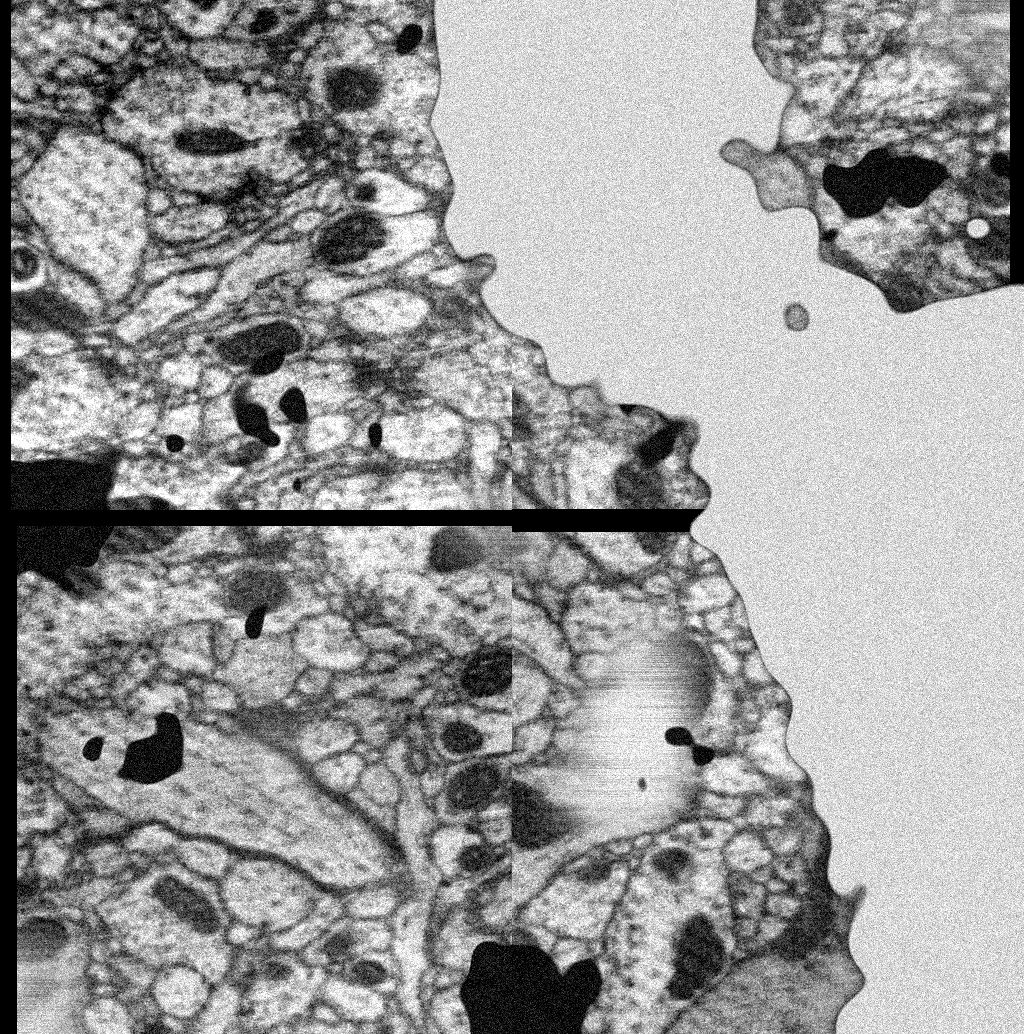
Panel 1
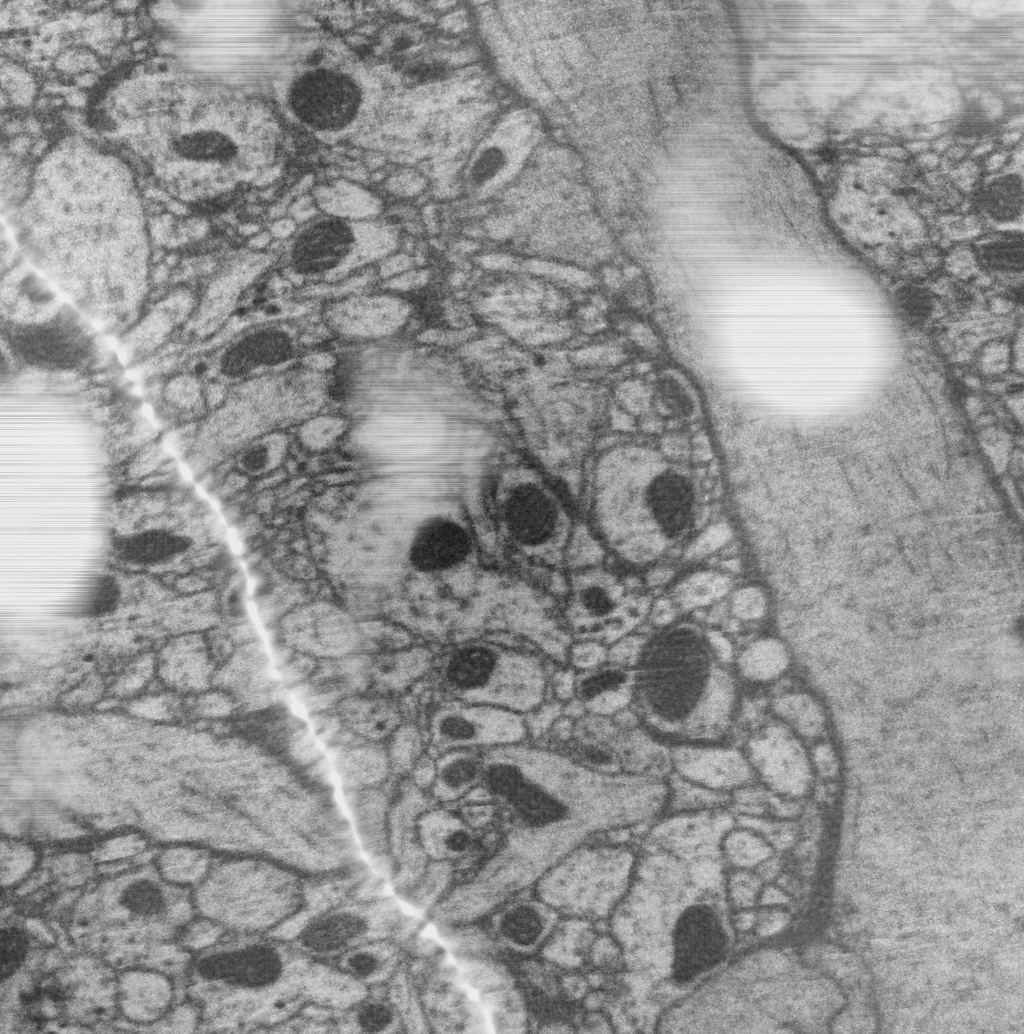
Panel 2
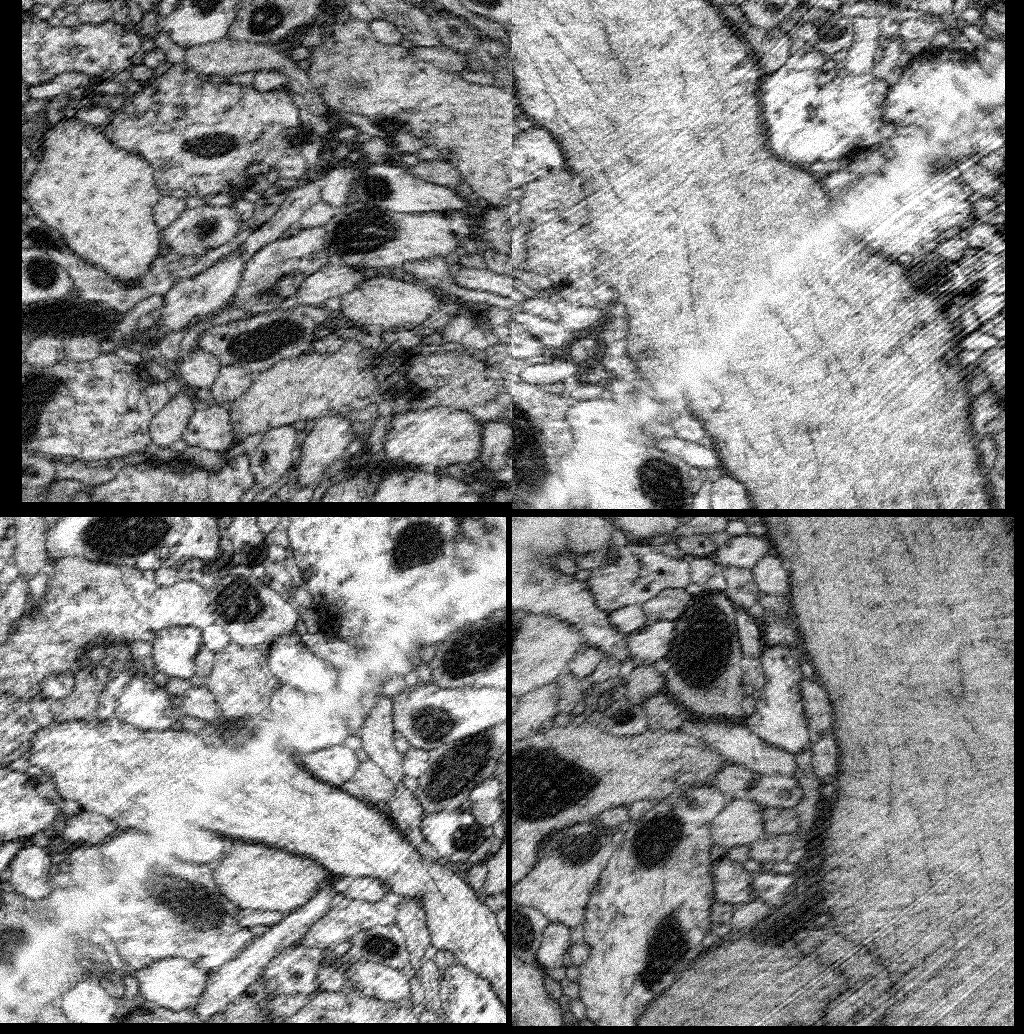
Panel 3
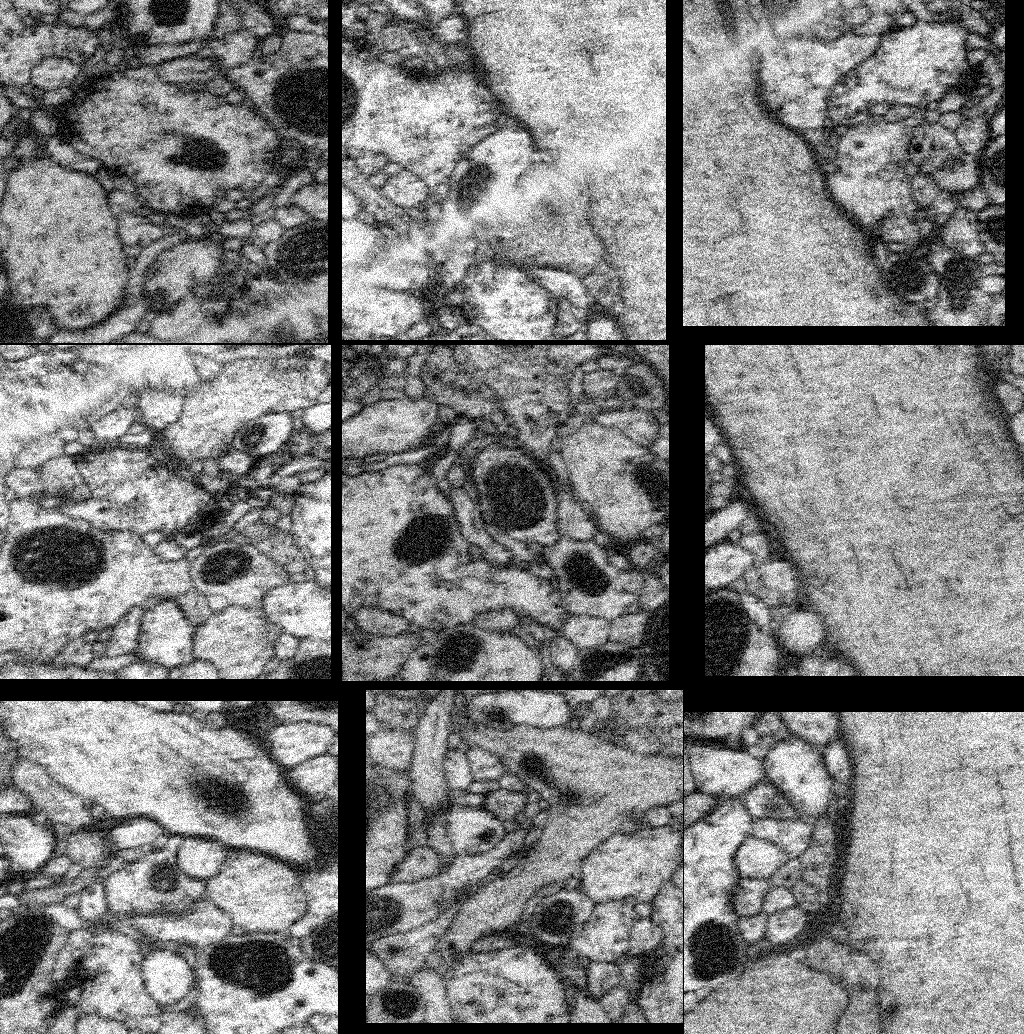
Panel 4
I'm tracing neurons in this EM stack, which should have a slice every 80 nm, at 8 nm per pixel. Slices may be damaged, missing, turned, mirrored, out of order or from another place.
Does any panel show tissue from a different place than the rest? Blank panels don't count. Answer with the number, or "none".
none

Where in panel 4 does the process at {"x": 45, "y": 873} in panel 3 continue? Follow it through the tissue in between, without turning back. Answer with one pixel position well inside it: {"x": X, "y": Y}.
{"x": 28, "y": 845}

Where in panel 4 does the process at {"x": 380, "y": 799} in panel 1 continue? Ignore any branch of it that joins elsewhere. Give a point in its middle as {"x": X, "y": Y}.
{"x": 394, "y": 748}

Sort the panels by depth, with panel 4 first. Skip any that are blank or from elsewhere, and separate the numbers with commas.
4, 2, 1, 3

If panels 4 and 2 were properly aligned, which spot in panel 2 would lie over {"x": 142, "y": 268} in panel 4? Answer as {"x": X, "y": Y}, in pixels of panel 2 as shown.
{"x": 172, "y": 269}

